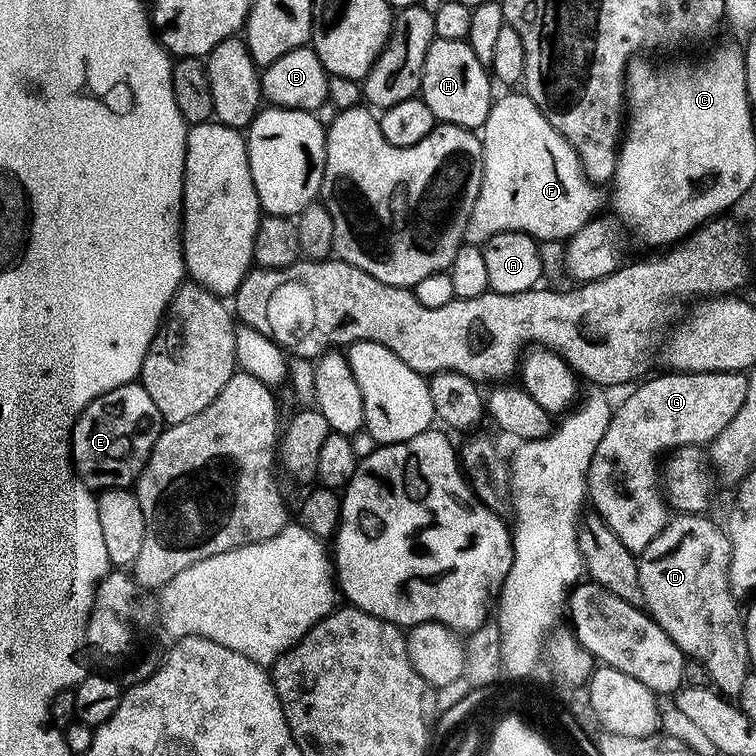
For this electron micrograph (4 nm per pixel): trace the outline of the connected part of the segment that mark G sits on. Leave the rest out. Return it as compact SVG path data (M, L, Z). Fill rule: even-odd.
M669 371L666 375L645 384L637 383L637 388L620 405L615 405L590 465L590 504L611 526L622 546L634 554L644 552L670 519L660 483L660 452L710 444L726 430L738 410L742 410L742 402L746 402L748 378L744 372Z

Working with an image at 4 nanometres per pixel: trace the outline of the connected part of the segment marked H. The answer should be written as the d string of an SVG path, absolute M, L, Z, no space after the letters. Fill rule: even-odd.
M437 36L430 42L426 62L422 62L419 95L426 106L430 106L437 121L469 130L483 129L494 99L491 83L489 69L477 58L467 40Z

